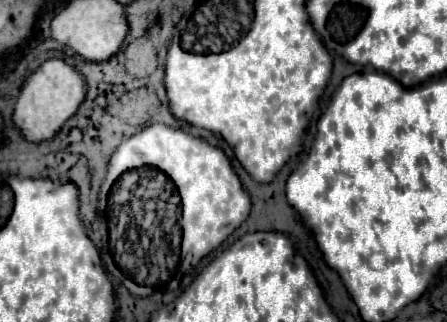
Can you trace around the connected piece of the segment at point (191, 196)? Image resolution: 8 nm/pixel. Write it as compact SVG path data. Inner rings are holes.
M152 124L134 136L126 138L110 158L108 174L100 188L99 203L107 204L110 190L116 180L128 168L153 166L160 168L176 186L182 200L182 274L190 272L208 252L216 250L240 224L248 218L250 198L244 192L238 176L234 174L228 158L206 144L202 138L194 138L182 130L174 130L164 124Z

